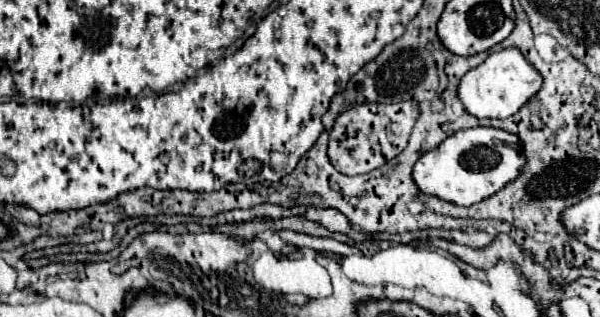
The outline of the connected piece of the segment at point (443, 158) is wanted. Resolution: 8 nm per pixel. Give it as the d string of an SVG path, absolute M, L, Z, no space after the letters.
M475 127L461 129L449 135L435 149L423 153L413 165L411 177L421 193L439 197L453 205L469 207L503 189L507 181L513 181L519 175L521 167L523 153L515 135L493 127Z

